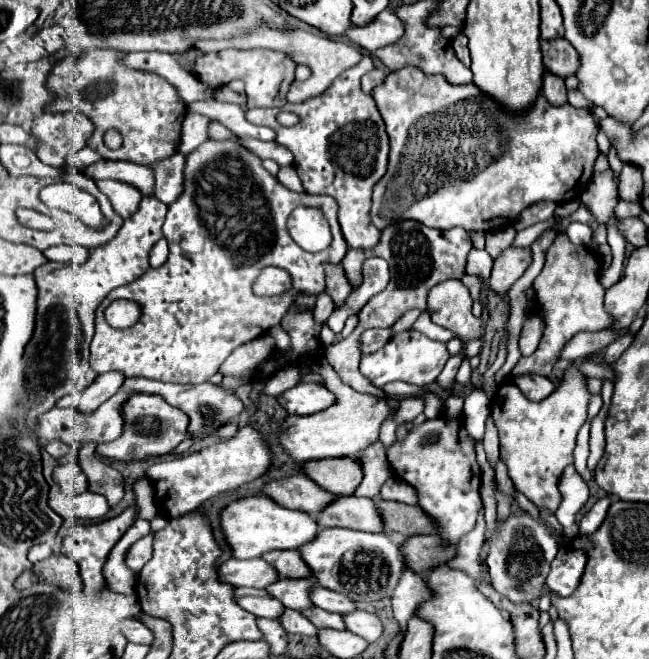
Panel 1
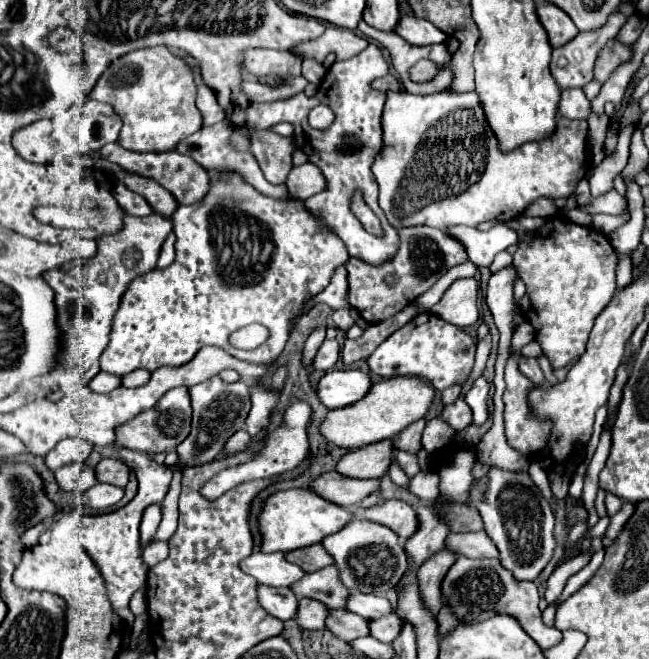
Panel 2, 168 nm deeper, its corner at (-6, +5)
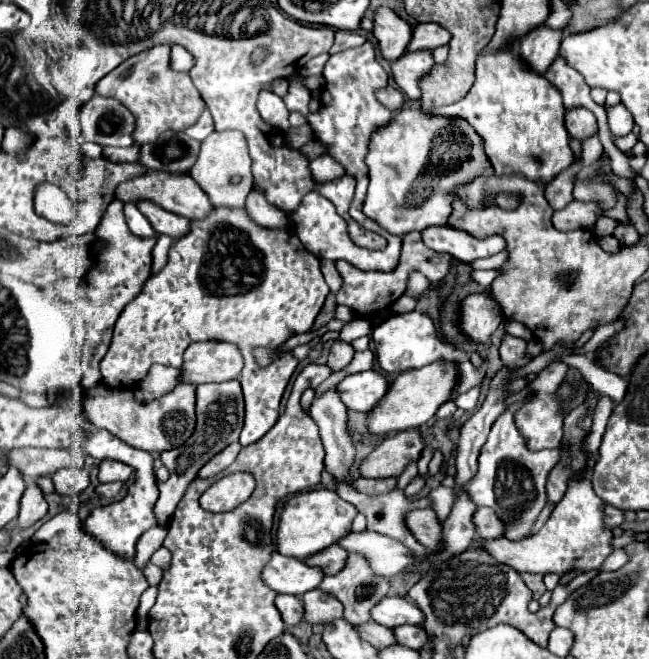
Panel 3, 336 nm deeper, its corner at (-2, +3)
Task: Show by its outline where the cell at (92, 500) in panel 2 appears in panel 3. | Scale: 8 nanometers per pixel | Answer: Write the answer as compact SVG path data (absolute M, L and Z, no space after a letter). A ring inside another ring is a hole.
M110 482L110 484L98 484L96 486L96 494L100 498L114 498L122 488L122 482Z

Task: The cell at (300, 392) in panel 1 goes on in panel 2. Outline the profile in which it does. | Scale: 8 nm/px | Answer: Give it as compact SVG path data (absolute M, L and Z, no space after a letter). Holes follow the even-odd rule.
M332 370L322 376L318 396L328 408L344 408L362 400L372 386L370 374L362 370Z

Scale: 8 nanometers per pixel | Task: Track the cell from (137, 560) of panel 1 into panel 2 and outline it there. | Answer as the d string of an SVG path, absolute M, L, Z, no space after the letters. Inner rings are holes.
M150 542L146 548L144 548L144 554L142 554L144 562L152 568L156 566L158 562L166 560L168 558L168 544L166 542Z

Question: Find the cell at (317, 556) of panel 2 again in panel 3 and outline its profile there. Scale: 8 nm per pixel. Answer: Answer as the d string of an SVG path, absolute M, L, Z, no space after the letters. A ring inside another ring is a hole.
M332 544L332 546L316 552L314 556L306 558L304 562L306 562L308 566L320 568L320 570L328 576L328 574L338 574L338 572L342 570L342 564L346 562L346 558L348 558L346 550L342 550L338 544Z

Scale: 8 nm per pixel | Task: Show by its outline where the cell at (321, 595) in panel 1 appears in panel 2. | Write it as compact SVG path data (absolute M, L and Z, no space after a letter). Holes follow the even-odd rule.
M352 594L348 598L348 610L366 620L374 620L392 614L392 604L388 598L376 594Z

